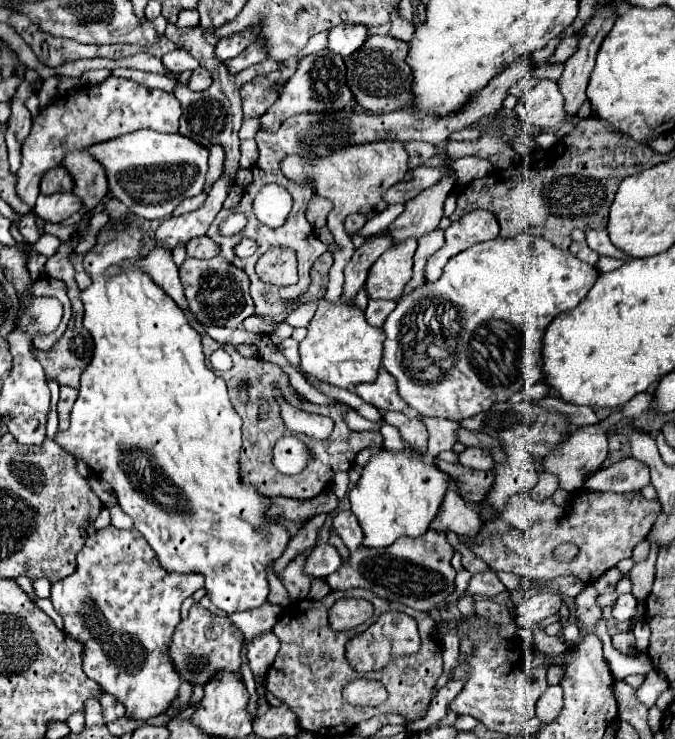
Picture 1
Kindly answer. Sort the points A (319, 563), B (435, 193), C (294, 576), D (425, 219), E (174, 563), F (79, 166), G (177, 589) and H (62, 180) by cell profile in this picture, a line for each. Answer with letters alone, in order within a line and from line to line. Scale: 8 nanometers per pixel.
A
B D
C
E
F
G
H

